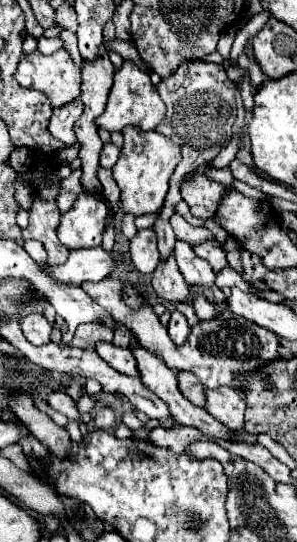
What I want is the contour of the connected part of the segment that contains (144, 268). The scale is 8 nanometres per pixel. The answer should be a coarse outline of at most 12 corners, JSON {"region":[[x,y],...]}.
{"region":[[139,229],[131,241],[131,261],[143,275],[159,263],[153,229]]}

